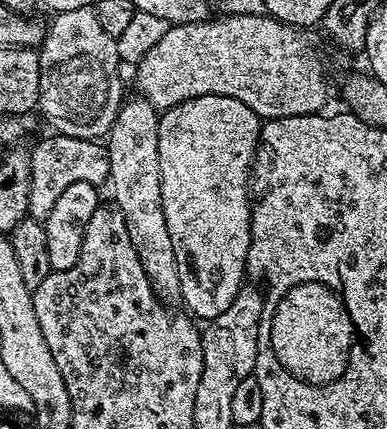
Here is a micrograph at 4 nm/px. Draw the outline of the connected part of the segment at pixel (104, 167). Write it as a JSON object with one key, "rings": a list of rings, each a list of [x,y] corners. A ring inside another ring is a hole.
{"rings":[[[49,134],[30,153],[30,210],[35,220],[45,221],[56,198],[64,194],[72,182],[88,182],[102,186],[110,179],[110,163],[105,147],[98,140],[81,140],[61,134]]]}

